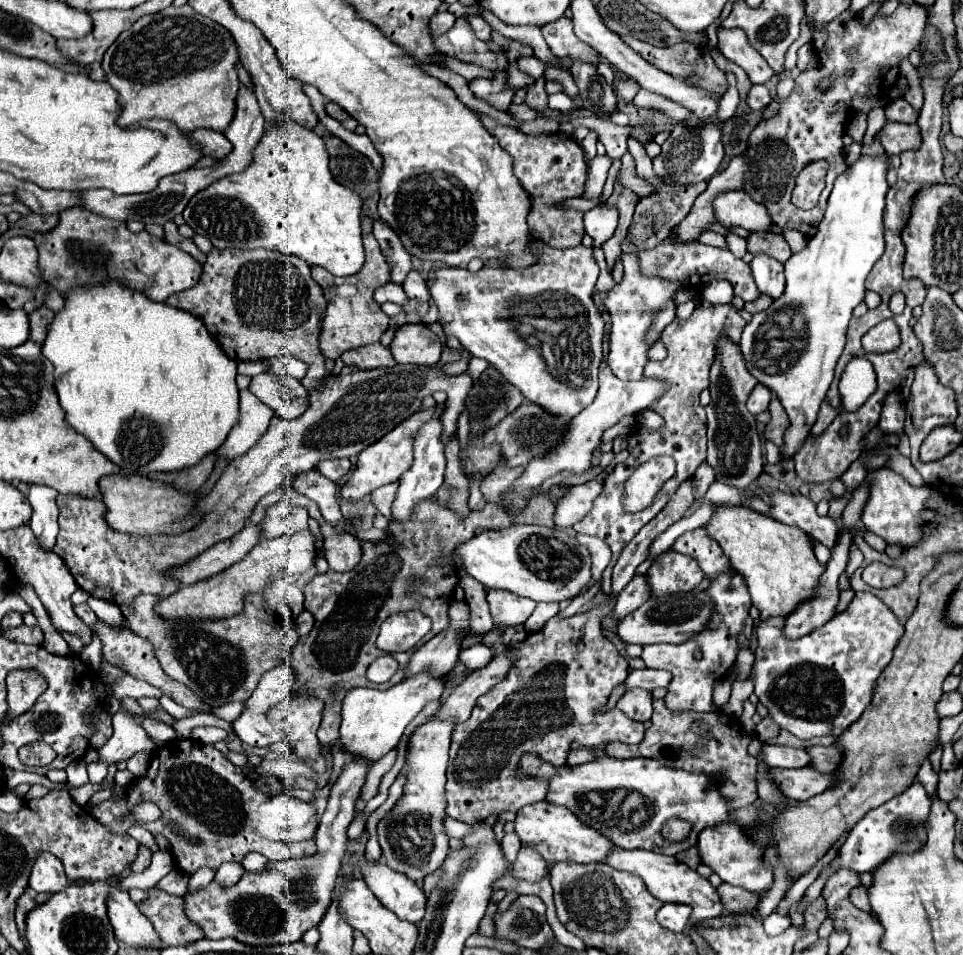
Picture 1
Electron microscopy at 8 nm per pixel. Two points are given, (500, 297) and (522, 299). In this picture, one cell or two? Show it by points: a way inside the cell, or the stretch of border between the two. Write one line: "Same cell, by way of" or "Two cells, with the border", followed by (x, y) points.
Same cell, by way of (510, 302)

